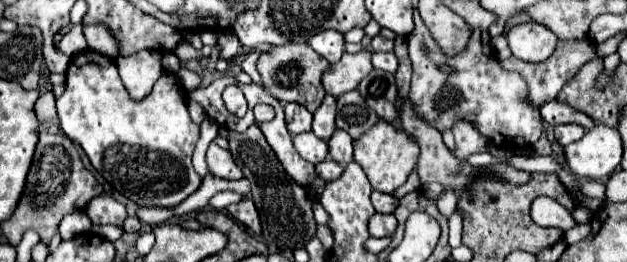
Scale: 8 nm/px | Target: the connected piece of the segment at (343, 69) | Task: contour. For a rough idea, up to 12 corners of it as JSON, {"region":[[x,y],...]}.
{"region":[[345,53],[323,73],[323,87],[339,97],[371,73],[371,53]]}

